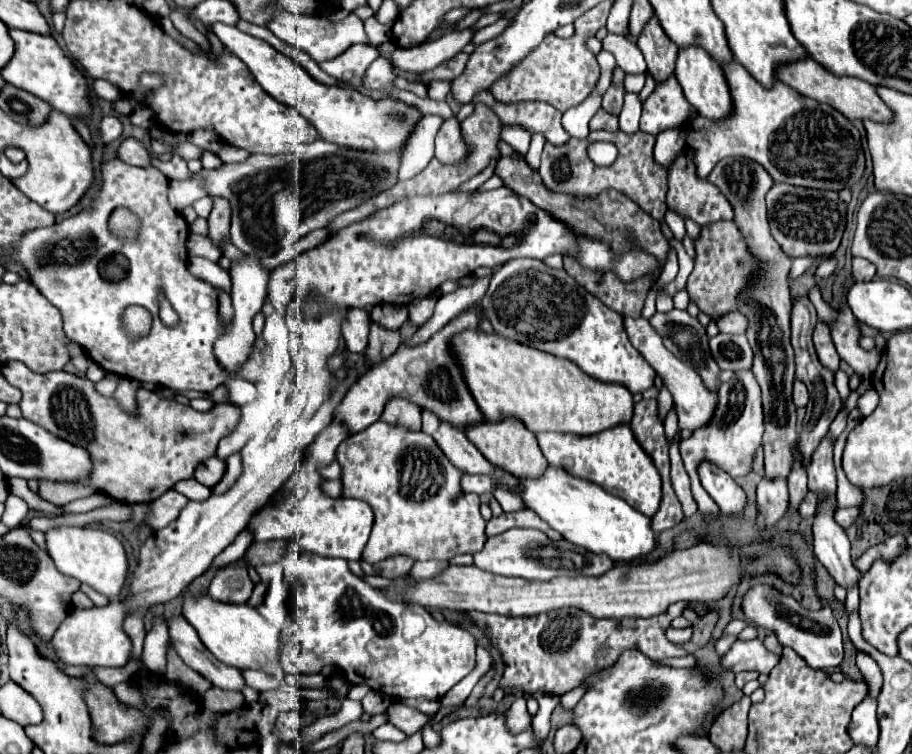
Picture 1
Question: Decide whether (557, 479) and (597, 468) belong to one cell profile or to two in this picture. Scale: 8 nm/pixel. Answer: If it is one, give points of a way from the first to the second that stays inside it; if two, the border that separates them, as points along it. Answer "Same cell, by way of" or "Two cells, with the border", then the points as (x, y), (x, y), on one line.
Two cells, with the border (550, 465), (558, 469), (565, 469), (577, 478), (598, 484), (603, 490), (623, 498), (635, 510), (651, 517)

